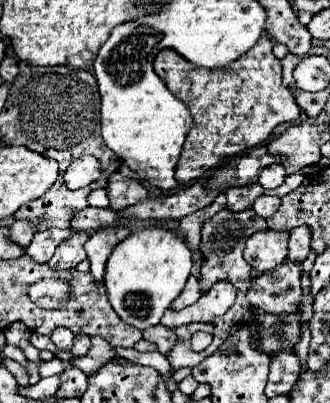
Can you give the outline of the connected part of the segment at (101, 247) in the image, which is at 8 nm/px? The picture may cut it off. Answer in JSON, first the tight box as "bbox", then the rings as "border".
{"bbox":[84,227,130,282],"border":[[[126,227],[102,228],[102,230],[96,230],[96,232],[90,234],[88,244],[84,244],[84,248],[86,248],[88,260],[92,264],[90,272],[92,272],[94,280],[102,282],[102,278],[104,278],[104,266],[106,266],[106,260],[108,260],[112,248],[128,237],[129,234],[130,231]]]}

